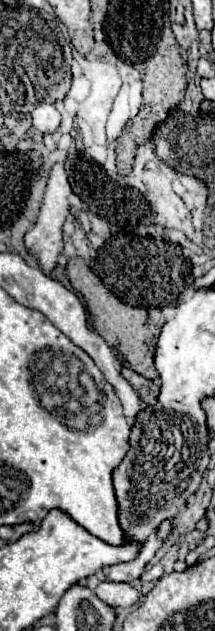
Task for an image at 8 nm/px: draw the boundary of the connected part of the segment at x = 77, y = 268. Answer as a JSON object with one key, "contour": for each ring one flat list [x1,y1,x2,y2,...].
{"contour":[[74,256,74,258,68,260,66,276,68,276,70,284,74,286,74,290,76,290,78,294,82,294,84,304,88,306,88,314,90,314,90,320,92,320,94,330,96,330,102,338,106,338,106,342,116,350,118,356,122,354,120,360,124,358,124,362,128,362,128,366,130,366,134,372,138,372,138,374,142,374,142,376,154,380,154,378,158,376,156,368,154,368,152,364,138,364,138,358,140,358,140,356,152,356,152,354,154,354,154,346,156,346,156,336,150,332,148,322,146,322,148,312,146,312,144,308,134,308,134,306,128,306,128,304,120,302,120,300,102,284,102,280,88,268,88,264,86,264,80,256]]}

